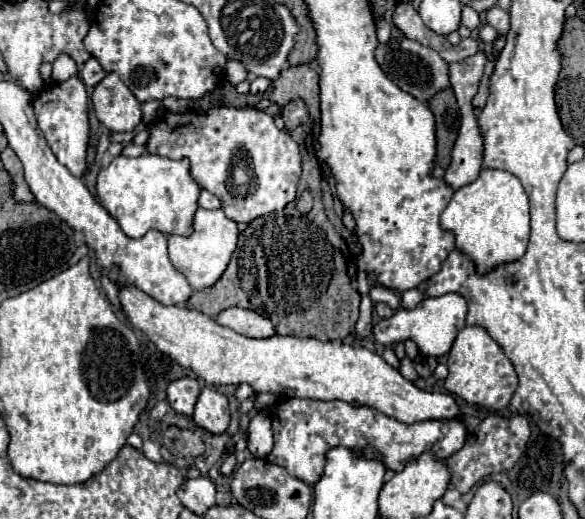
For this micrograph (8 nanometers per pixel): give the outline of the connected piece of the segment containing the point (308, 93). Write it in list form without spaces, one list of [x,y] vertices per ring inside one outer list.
[[[301,64],[295,68],[285,68],[277,80],[265,92],[265,98],[273,104],[285,106],[287,102],[301,98],[305,100],[313,122],[319,122],[319,74],[309,66]]]

